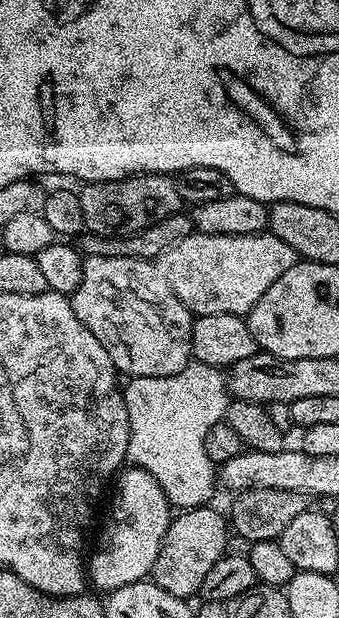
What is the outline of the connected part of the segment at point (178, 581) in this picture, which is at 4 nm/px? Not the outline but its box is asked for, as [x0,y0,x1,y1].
[151,507,227,599]

